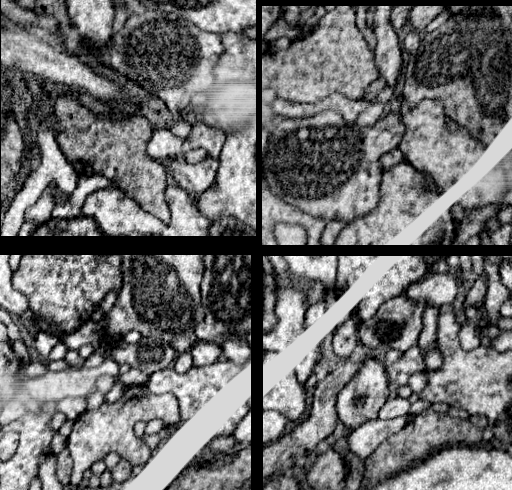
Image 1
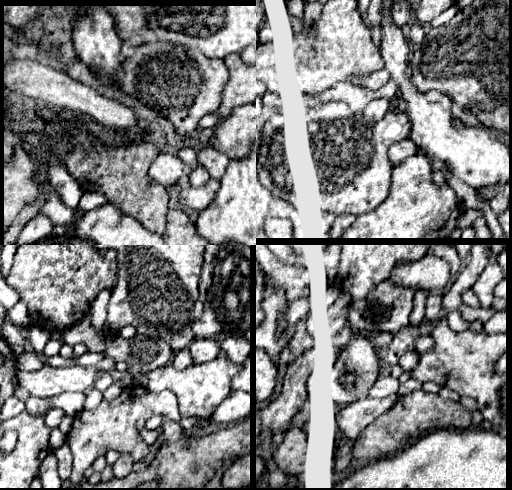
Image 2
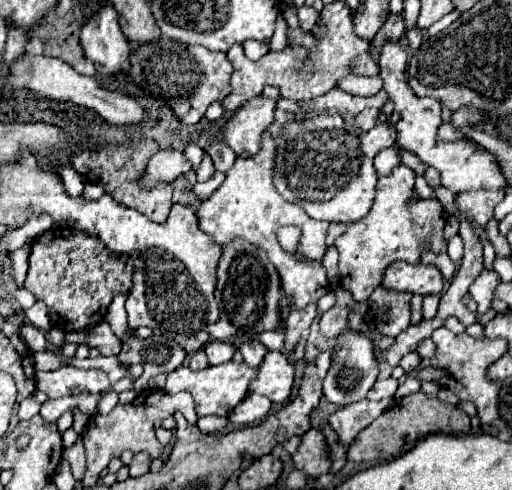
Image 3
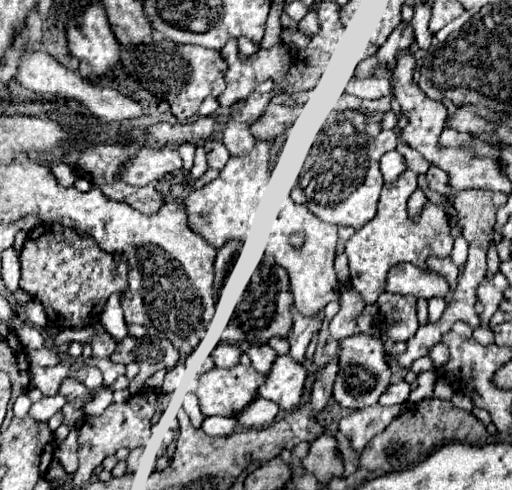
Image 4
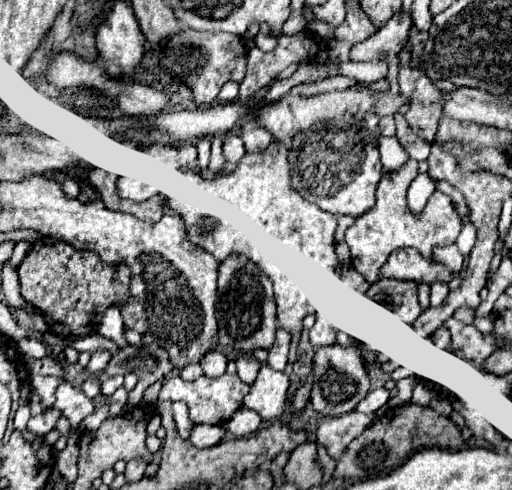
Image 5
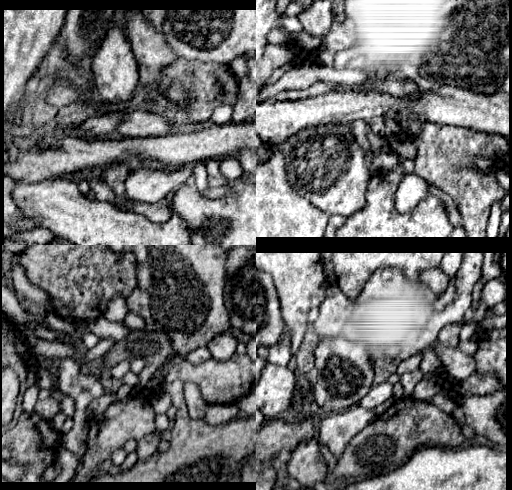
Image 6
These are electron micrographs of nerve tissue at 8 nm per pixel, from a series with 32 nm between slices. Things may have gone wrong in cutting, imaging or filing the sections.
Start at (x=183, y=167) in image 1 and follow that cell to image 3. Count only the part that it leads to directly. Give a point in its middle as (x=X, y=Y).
(x=202, y=189)

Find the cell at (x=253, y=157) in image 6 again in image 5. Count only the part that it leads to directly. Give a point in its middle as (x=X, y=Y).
(x=255, y=140)

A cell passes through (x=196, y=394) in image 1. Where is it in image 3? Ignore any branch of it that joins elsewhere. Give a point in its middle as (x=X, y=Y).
(x=216, y=390)

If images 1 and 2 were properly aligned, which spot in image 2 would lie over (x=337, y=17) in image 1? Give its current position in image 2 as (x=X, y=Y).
(x=338, y=5)

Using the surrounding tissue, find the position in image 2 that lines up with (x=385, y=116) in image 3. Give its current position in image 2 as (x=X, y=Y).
(x=393, y=108)

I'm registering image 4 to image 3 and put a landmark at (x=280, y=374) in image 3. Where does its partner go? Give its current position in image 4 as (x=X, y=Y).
(x=289, y=378)

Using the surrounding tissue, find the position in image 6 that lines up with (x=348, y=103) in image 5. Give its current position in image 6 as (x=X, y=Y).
(x=336, y=106)

